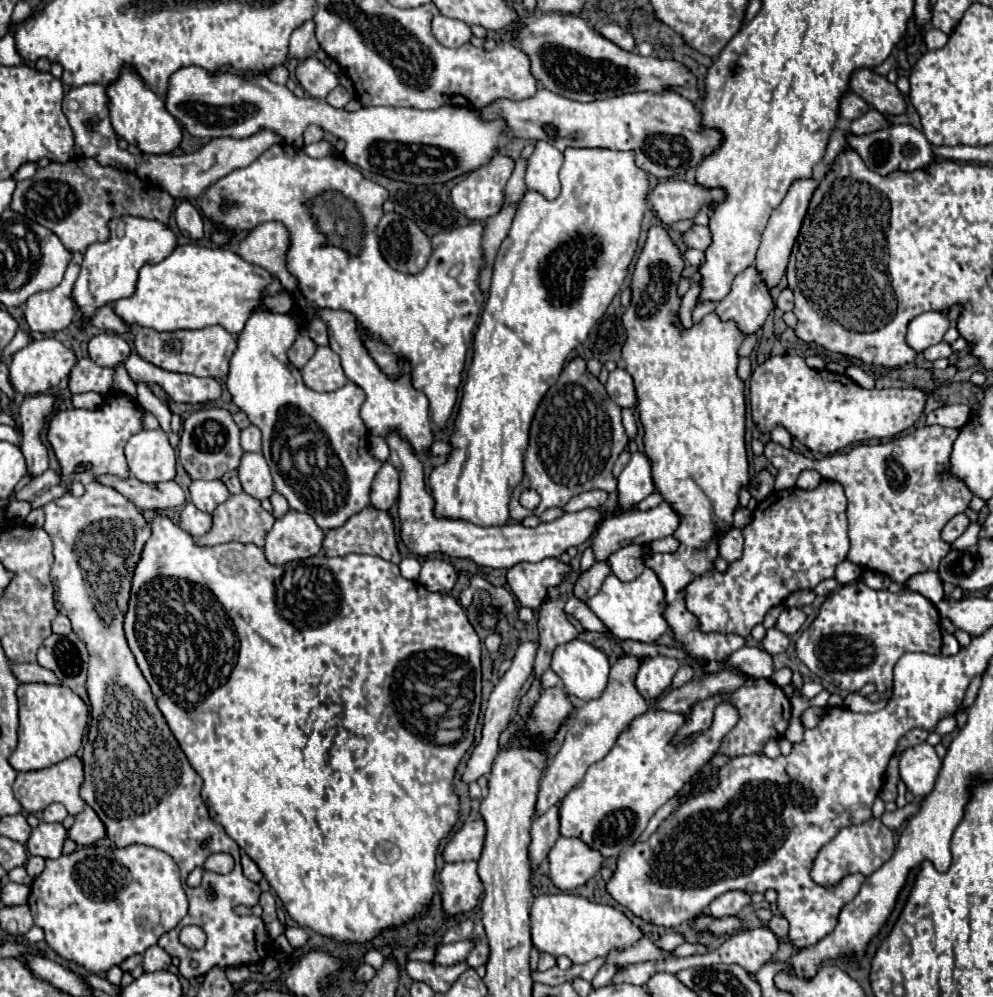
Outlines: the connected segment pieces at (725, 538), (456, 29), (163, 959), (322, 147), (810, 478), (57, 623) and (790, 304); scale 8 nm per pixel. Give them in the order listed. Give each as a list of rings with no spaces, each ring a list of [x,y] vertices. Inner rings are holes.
[[[730,528],[728,532],[720,534],[720,538],[718,538],[718,554],[726,562],[734,562],[736,558],[740,558],[742,548],[744,548],[744,538],[742,538],[742,532],[738,528]]]
[[[442,14],[434,16],[432,34],[446,48],[458,48],[458,46],[470,42],[470,38],[472,38],[470,26],[466,22],[452,20],[452,18],[446,18]]]
[[[150,946],[144,952],[144,970],[146,972],[156,972],[156,970],[168,970],[172,964],[170,954],[160,948],[160,946]]]
[[[320,140],[320,142],[316,142],[316,144],[304,146],[304,152],[306,152],[308,156],[312,156],[312,158],[322,158],[322,156],[326,156],[326,154],[336,154],[334,146],[330,146],[326,140]]]
[[[804,470],[804,472],[798,476],[796,486],[798,486],[798,488],[804,488],[804,490],[812,490],[812,488],[816,488],[820,482],[822,482],[822,476],[820,476],[816,470]]]
[[[58,614],[52,622],[52,632],[54,634],[70,634],[72,628],[70,628],[70,620],[64,616],[64,614]]]
[[[782,288],[778,300],[776,300],[776,306],[782,310],[782,312],[788,312],[794,308],[794,298],[792,298],[792,290],[790,288]]]

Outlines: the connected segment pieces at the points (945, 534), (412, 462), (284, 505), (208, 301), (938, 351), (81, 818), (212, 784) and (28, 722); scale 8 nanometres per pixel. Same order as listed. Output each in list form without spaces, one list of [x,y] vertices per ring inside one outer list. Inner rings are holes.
[[[956,514],[956,516],[942,528],[942,540],[948,542],[948,544],[952,544],[952,542],[966,530],[966,526],[968,526],[966,514]]]
[[[390,430],[386,434],[386,442],[390,446],[390,464],[400,472],[400,500],[398,500],[398,516],[400,516],[400,534],[404,544],[414,552],[416,556],[430,556],[430,554],[448,554],[458,558],[474,560],[478,566],[488,568],[512,568],[520,562],[540,562],[544,558],[560,558],[570,546],[584,544],[598,524],[618,514],[614,512],[600,512],[598,508],[586,508],[572,514],[562,514],[554,522],[540,522],[536,528],[526,528],[518,522],[510,522],[506,526],[476,526],[466,520],[446,520],[434,516],[434,502],[432,496],[424,488],[424,476],[422,476],[422,458],[412,450],[412,446],[396,432]]]
[[[274,492],[272,496],[270,496],[270,502],[272,502],[272,508],[274,508],[274,516],[276,518],[280,518],[280,514],[286,514],[288,512],[288,502],[286,502],[286,498],[282,496],[282,494],[278,494],[278,492]]]
[[[198,244],[176,246],[176,250],[158,264],[144,264],[138,272],[136,290],[130,298],[120,298],[112,302],[114,312],[128,326],[154,328],[158,332],[170,330],[196,330],[212,324],[224,326],[230,334],[238,334],[248,320],[248,314],[256,306],[272,306],[282,314],[296,314],[296,320],[302,322],[302,312],[306,310],[306,322],[314,318],[308,310],[306,300],[298,296],[298,302],[292,292],[278,294],[276,298],[260,298],[260,290],[268,284],[270,272],[248,264],[232,250],[224,248],[206,248]]]
[[[938,342],[938,344],[934,344],[934,346],[930,346],[930,348],[924,350],[924,358],[930,360],[930,362],[934,362],[938,358],[948,358],[952,352],[954,350],[952,350],[952,346],[948,342]]]
[[[86,806],[78,816],[74,826],[68,830],[68,836],[78,844],[78,846],[92,846],[96,840],[106,836],[106,826],[98,818],[98,814]]]
[[[156,514],[150,520],[150,538],[146,540],[140,560],[134,568],[132,574],[132,588],[130,588],[130,600],[128,600],[128,610],[124,614],[124,634],[128,640],[128,646],[136,658],[138,668],[142,670],[146,682],[152,688],[152,694],[156,698],[156,706],[158,710],[164,714],[174,738],[178,740],[182,752],[186,754],[188,762],[192,764],[192,768],[202,776],[204,780],[204,788],[202,788],[202,798],[206,800],[206,806],[210,810],[210,816],[214,822],[222,824],[226,834],[258,864],[260,872],[264,874],[264,878],[268,880],[268,884],[274,888],[274,892],[278,894],[278,898],[282,900],[286,912],[290,914],[290,918],[302,926],[302,928],[310,928],[316,934],[336,940],[338,944],[366,944],[370,942],[374,936],[378,936],[384,930],[390,928],[400,928],[406,922],[420,918],[428,912],[428,908],[432,906],[432,898],[438,890],[438,878],[434,878],[436,874],[436,852],[440,842],[450,834],[450,830],[454,828],[454,824],[458,822],[460,816],[460,798],[454,792],[454,776],[456,776],[456,768],[460,764],[460,760],[464,758],[464,754],[470,750],[472,742],[474,742],[474,732],[476,732],[476,724],[478,724],[478,714],[480,714],[480,702],[482,702],[482,674],[480,674],[480,656],[482,656],[482,646],[480,646],[480,638],[474,630],[474,626],[470,624],[470,620],[466,618],[462,606],[458,604],[458,600],[452,594],[442,594],[442,592],[432,592],[426,590],[422,584],[416,584],[414,580],[406,580],[402,578],[400,570],[396,564],[382,560],[378,556],[368,556],[368,554],[348,554],[348,556],[340,556],[340,558],[330,558],[322,552],[318,552],[316,556],[304,558],[304,560],[292,560],[280,566],[274,566],[266,560],[264,550],[258,548],[256,544],[240,544],[240,542],[228,542],[224,546],[198,546],[194,536],[190,536],[186,530],[182,530],[178,524],[174,524],[168,516],[164,514]],[[420,684],[428,684],[432,688],[442,688],[440,694],[428,696],[428,694],[420,694],[416,692],[416,688]]]
[[[20,684],[20,728],[18,746],[10,756],[10,766],[18,772],[42,770],[74,756],[82,746],[82,736],[90,718],[84,700],[62,684]]]

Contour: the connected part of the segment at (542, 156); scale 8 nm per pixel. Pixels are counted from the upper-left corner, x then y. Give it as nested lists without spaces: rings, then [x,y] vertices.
[[[536,142],[532,156],[528,158],[526,166],[526,186],[544,194],[548,200],[560,194],[560,180],[558,172],[562,166],[562,152],[556,150],[548,142]]]

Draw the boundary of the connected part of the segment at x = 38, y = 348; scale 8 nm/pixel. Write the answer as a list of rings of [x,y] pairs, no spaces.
[[[42,338],[30,342],[26,348],[18,350],[12,356],[10,364],[10,382],[20,394],[36,394],[36,392],[46,392],[54,386],[58,386],[72,370],[76,364],[76,354],[72,348],[66,348],[62,342],[56,338]]]

